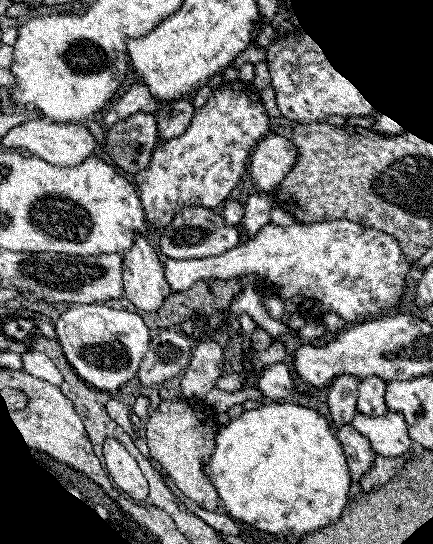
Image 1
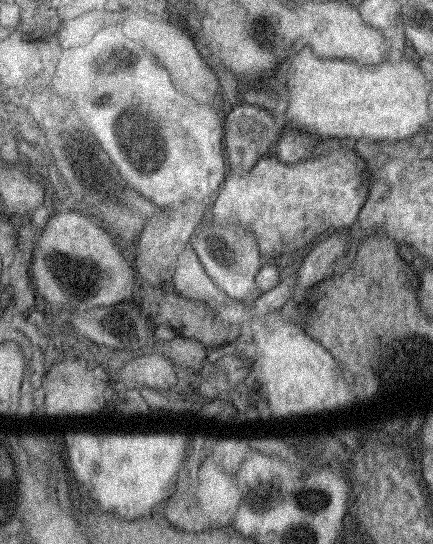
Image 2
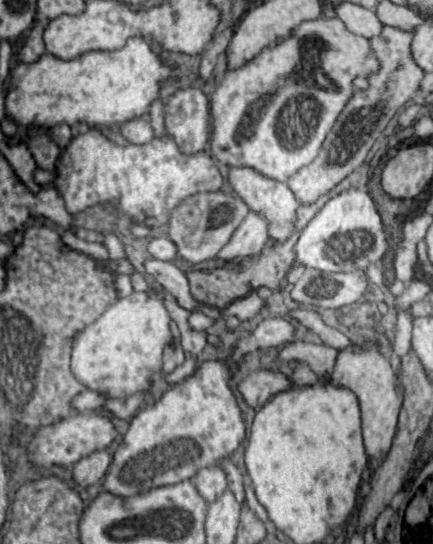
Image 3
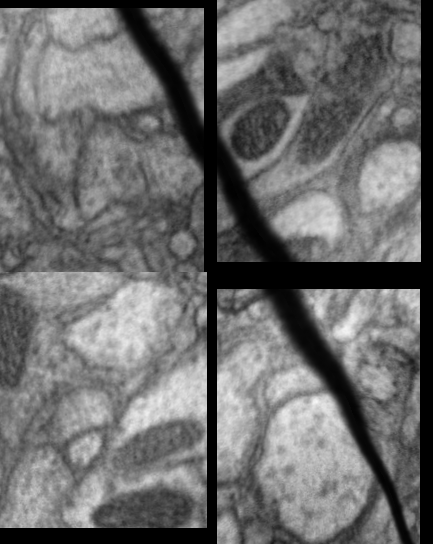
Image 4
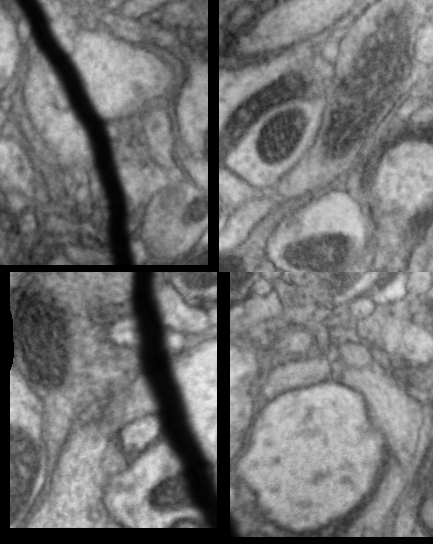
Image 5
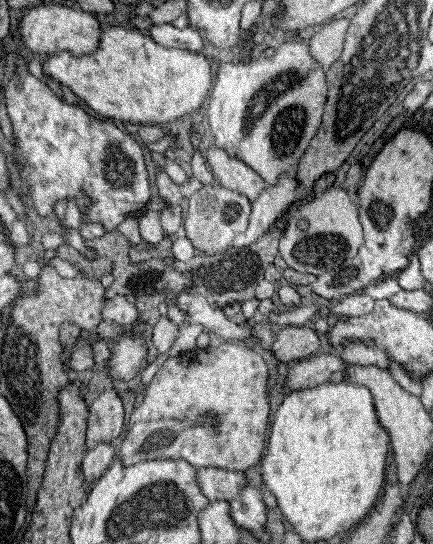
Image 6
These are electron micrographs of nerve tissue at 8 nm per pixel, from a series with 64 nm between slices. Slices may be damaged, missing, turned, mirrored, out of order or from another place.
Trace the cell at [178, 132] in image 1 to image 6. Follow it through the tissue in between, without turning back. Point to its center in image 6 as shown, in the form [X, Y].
[149, 133]

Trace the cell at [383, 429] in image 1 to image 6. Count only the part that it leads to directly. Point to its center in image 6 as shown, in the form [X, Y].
[219, 530]

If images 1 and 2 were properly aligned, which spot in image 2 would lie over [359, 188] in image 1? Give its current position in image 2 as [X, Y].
[363, 336]

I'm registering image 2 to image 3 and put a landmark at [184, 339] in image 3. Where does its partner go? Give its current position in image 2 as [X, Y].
[246, 380]

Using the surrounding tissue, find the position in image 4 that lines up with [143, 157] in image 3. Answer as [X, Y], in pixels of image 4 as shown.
[155, 148]

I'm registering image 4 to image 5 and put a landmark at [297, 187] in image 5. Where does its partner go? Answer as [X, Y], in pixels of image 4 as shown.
[274, 184]

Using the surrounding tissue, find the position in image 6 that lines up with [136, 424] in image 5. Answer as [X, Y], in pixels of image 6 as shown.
[92, 455]

